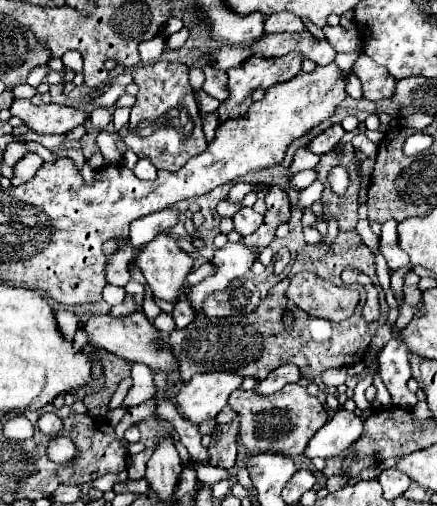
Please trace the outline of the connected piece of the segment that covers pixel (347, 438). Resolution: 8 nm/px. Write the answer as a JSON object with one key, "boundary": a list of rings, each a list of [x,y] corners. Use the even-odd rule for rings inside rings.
{"boundary":[[[337,410],[335,416],[321,426],[307,442],[303,456],[307,458],[331,458],[345,450],[363,432],[363,422],[355,412]]]}

